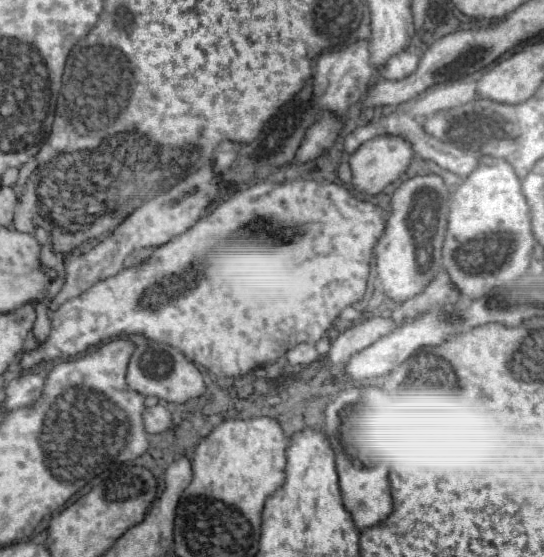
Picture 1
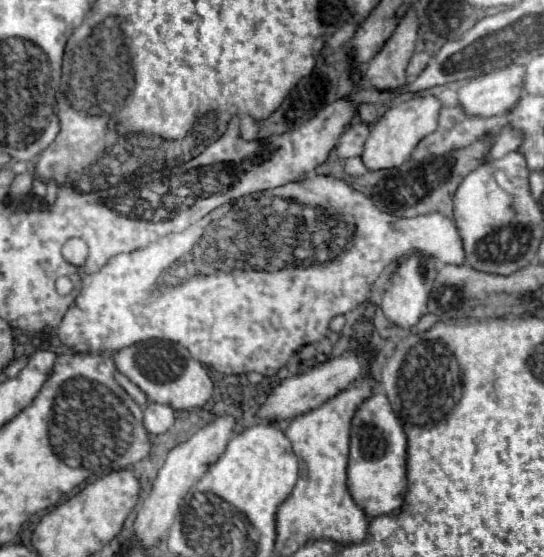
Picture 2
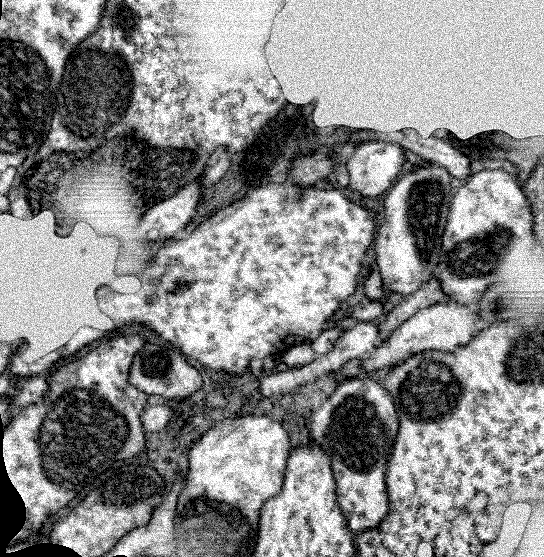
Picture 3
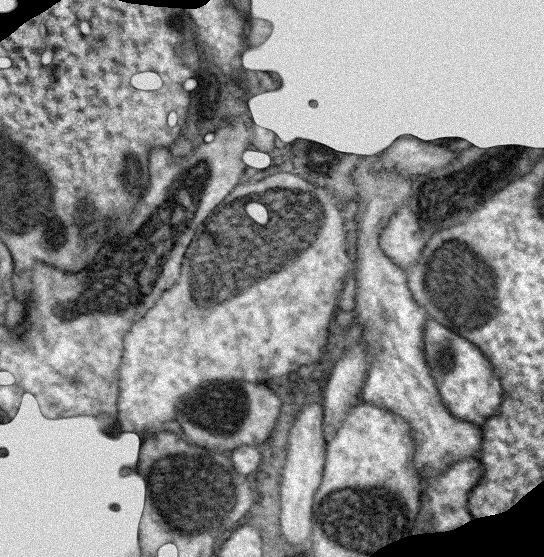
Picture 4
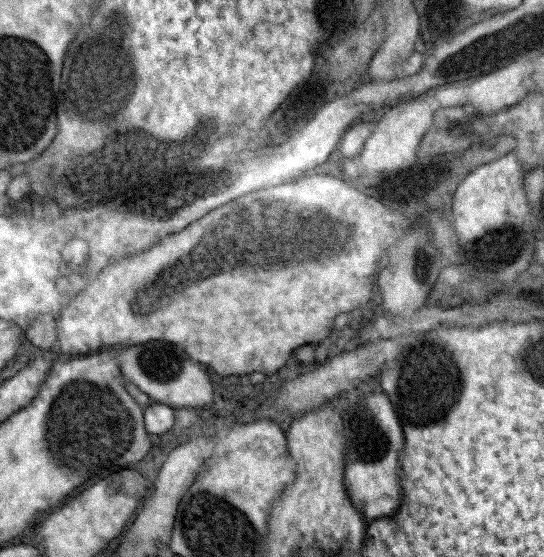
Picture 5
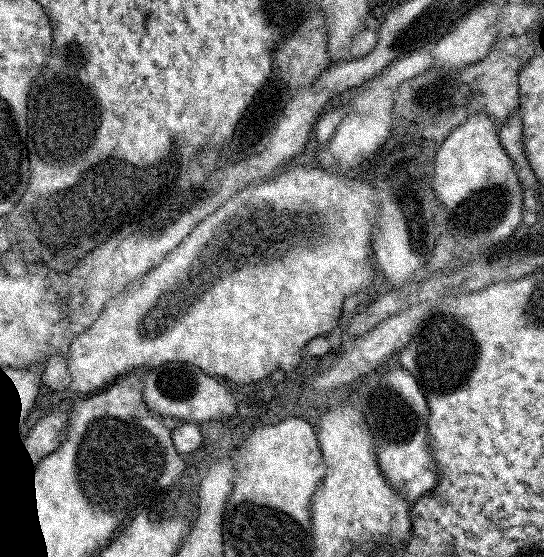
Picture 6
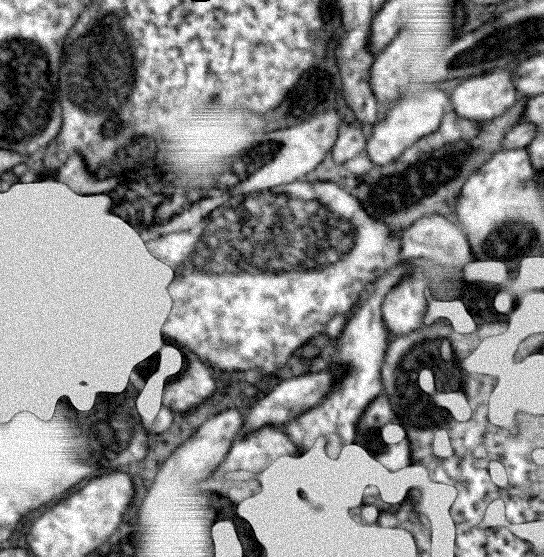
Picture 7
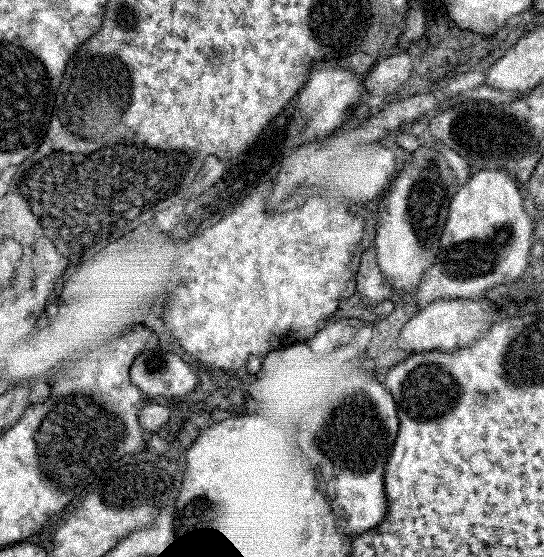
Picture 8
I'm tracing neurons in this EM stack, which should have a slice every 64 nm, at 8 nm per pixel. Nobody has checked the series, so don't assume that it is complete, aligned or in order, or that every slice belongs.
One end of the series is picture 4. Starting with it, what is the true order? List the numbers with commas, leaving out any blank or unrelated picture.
4, 7, 2, 5, 6, 1, 3, 8

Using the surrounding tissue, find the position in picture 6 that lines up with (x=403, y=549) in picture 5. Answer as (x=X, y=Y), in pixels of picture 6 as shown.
(x=452, y=519)

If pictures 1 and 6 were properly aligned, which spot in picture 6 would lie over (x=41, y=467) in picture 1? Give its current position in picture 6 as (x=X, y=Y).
(x=81, y=508)

